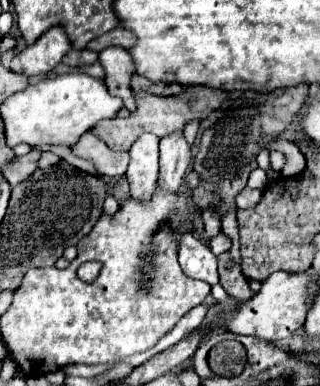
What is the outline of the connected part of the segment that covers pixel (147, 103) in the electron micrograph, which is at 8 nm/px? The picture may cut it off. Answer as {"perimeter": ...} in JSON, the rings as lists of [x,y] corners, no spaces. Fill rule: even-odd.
{"perimeter":[[[186,86],[182,94],[178,96],[168,96],[168,98],[160,98],[156,94],[146,94],[146,92],[134,92],[136,98],[136,112],[132,112],[128,118],[112,118],[112,120],[102,120],[98,122],[98,126],[94,126],[90,132],[96,134],[100,140],[106,142],[108,148],[118,150],[118,152],[126,152],[130,150],[130,146],[134,144],[134,140],[142,134],[142,132],[152,132],[156,136],[166,136],[170,132],[176,130],[184,130],[184,124],[192,118],[202,120],[206,118],[212,110],[216,110],[222,100],[226,98],[226,92],[222,90],[212,90],[208,86]]]}

